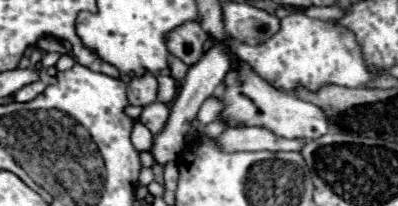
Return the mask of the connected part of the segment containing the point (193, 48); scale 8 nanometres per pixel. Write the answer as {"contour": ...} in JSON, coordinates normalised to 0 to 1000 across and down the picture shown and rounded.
{"contour":[[[462,107],[447,136],[422,155],[417,223],[442,282],[482,320],[503,291],[518,194],[523,194],[523,165],[508,146],[497,107]]]}

